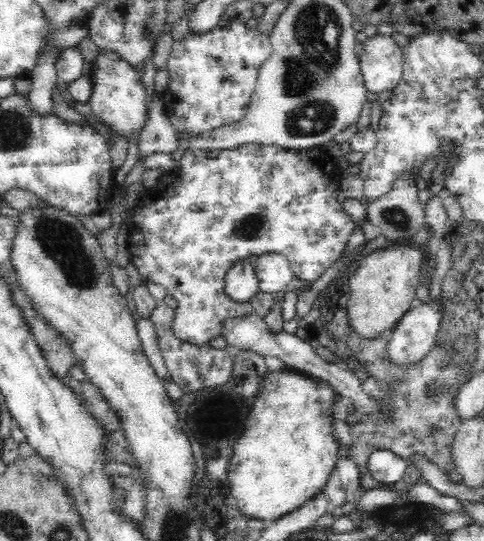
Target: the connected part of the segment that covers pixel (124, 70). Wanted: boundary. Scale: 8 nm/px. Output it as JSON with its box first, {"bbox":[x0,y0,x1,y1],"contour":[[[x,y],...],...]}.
{"bbox":[87,47,148,136],"contour":[[[98,47],[97,57],[88,66],[87,74],[91,82],[88,102],[93,115],[123,135],[131,136],[139,131],[148,114],[145,88],[141,83],[142,74],[135,71],[131,63],[108,47]]]}

